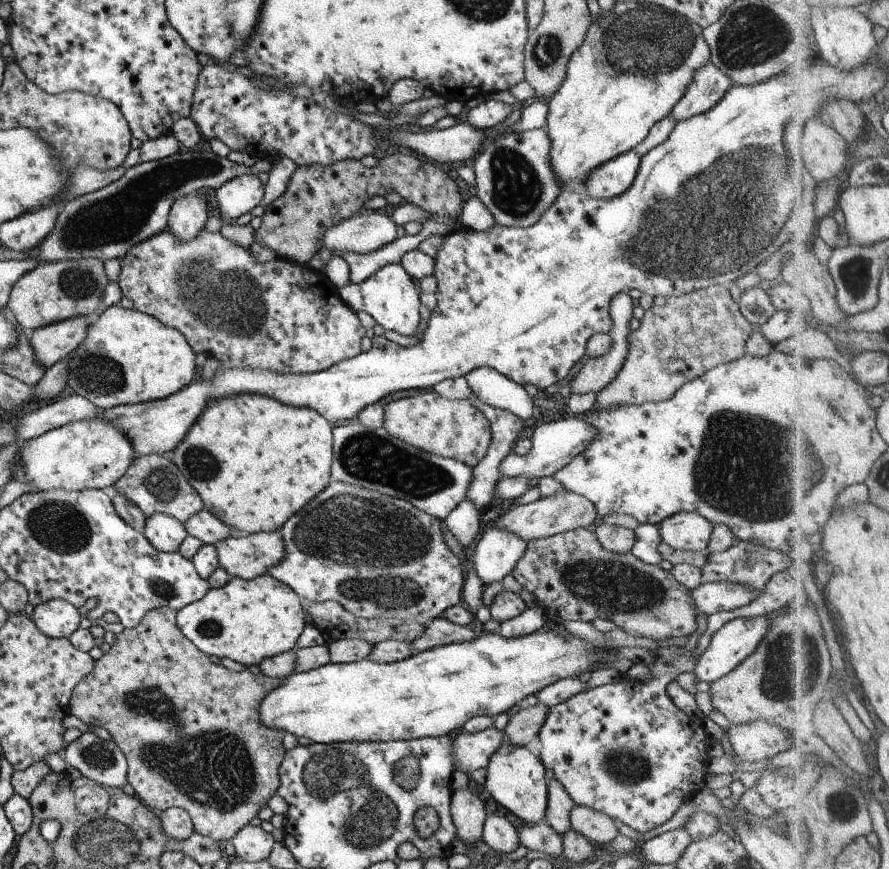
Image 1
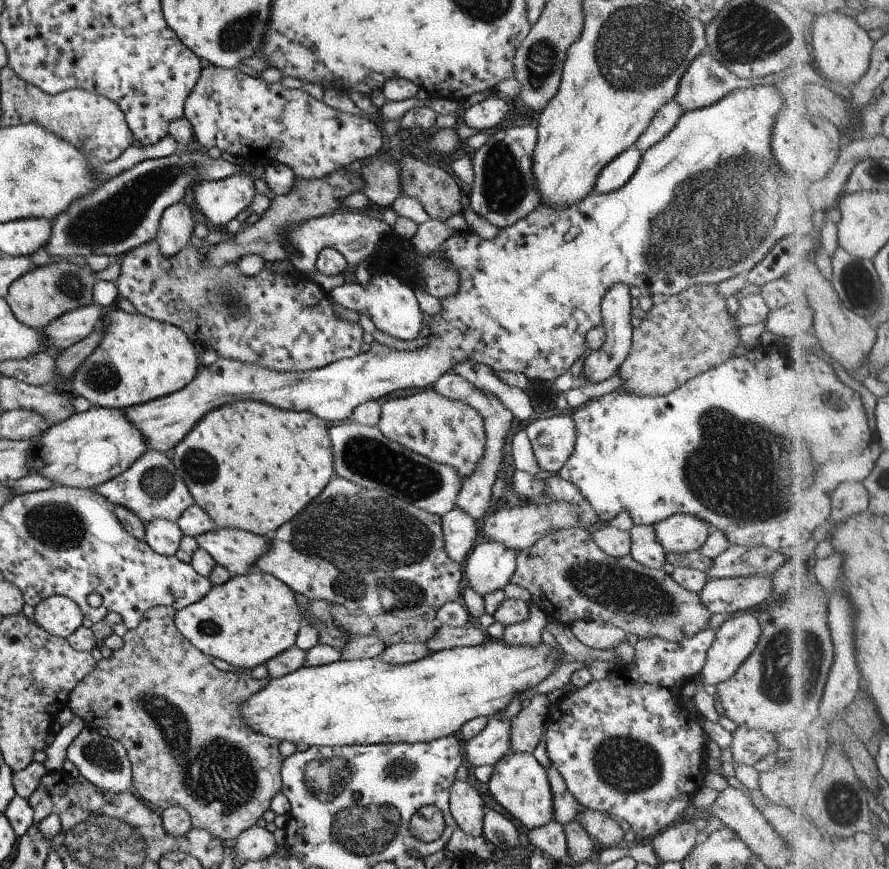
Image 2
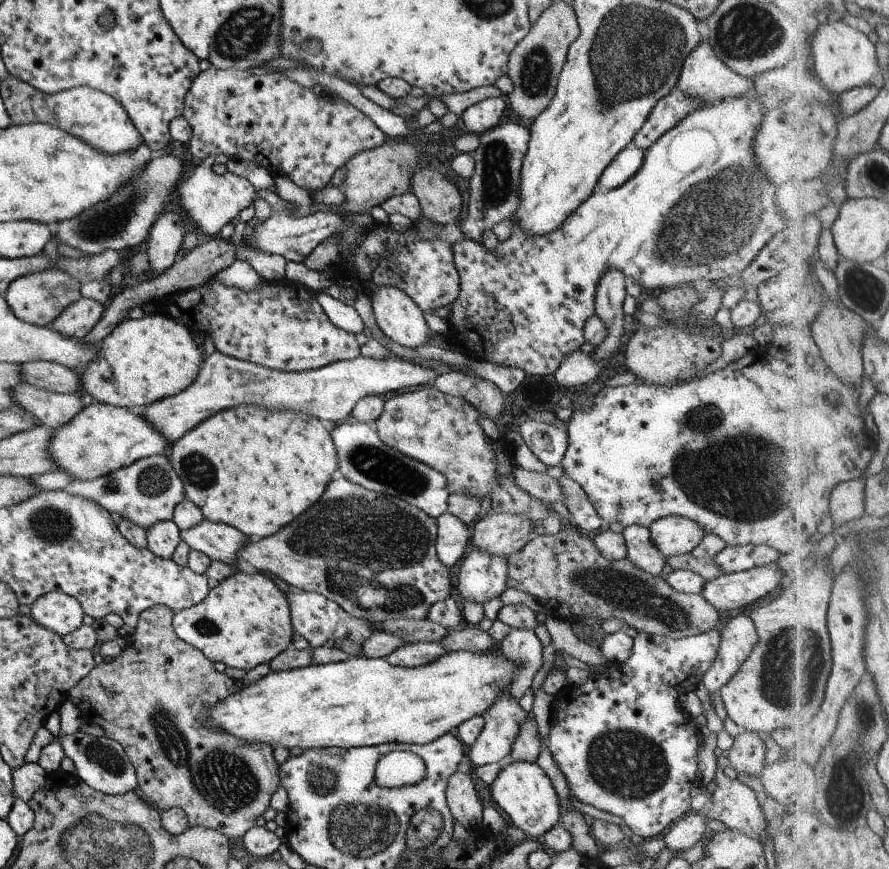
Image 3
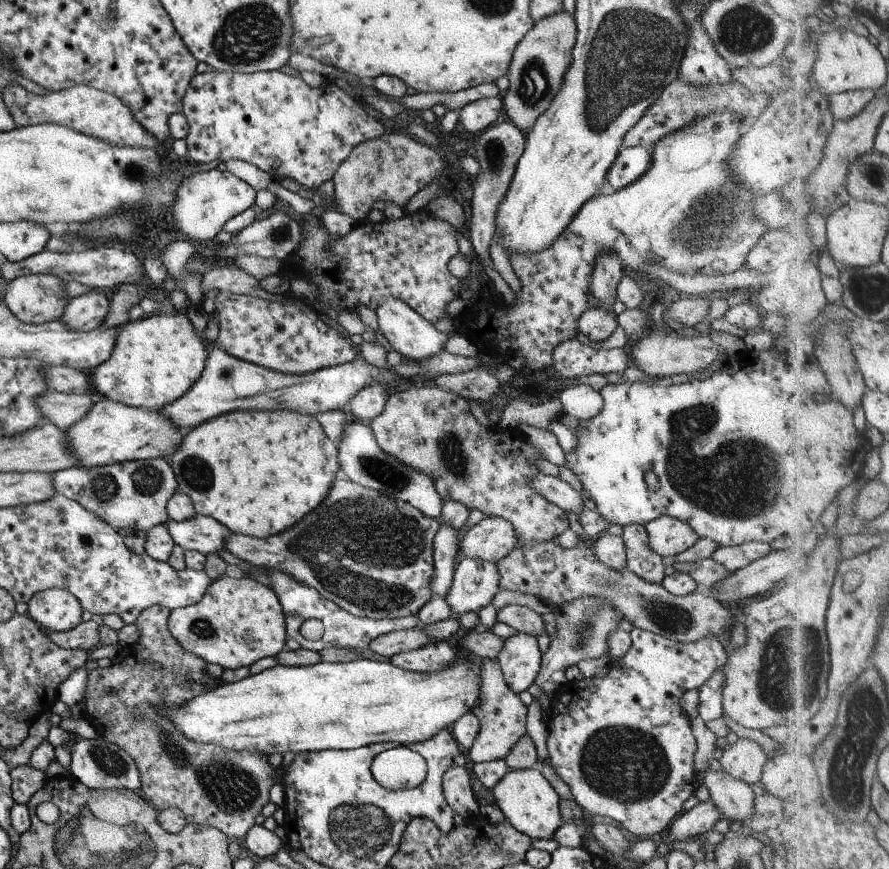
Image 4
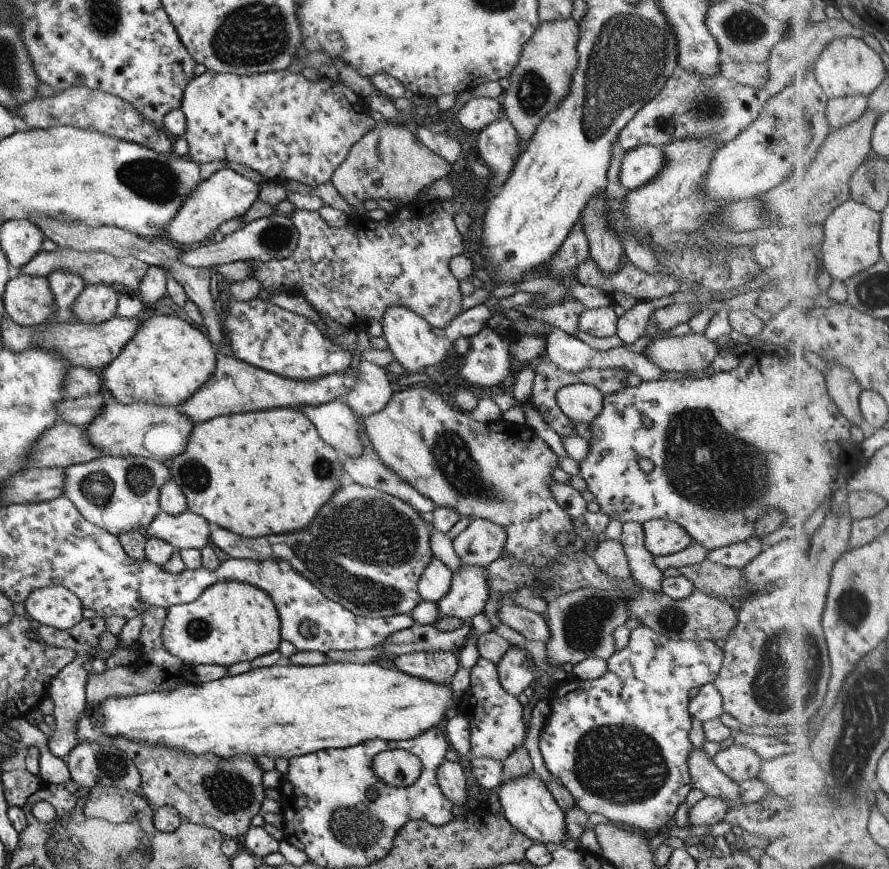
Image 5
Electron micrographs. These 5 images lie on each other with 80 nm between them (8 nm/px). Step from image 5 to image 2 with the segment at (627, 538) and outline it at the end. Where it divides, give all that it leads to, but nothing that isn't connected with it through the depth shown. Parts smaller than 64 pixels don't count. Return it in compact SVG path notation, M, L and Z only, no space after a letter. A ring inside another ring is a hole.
M633 525L628 530L630 536L629 556L650 569L658 569L666 562L663 547L655 538L652 525Z

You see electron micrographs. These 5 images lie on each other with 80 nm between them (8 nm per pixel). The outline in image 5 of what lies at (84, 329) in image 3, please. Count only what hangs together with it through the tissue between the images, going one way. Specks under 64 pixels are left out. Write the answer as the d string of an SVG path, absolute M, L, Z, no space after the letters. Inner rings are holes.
M87 285L72 304L77 323L99 324L115 316L117 297L110 285Z

